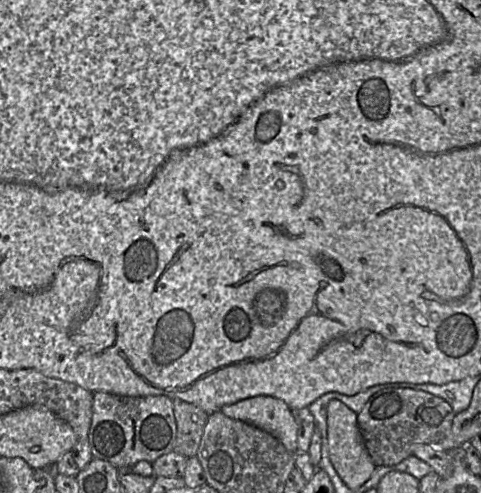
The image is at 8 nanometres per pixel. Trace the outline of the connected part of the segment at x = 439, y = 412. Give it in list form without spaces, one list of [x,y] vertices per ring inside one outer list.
[[[388,388],[373,394],[357,413],[365,447],[376,466],[393,466],[414,455],[419,447],[441,443],[451,431],[456,413],[449,403],[428,392]]]

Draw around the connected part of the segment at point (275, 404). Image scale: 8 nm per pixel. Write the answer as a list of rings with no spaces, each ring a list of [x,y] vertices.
[[[259,395],[224,405],[220,412],[270,433],[289,452],[297,452],[297,424],[292,409],[282,400]]]

